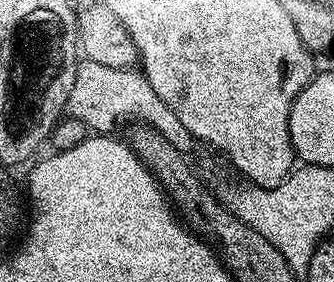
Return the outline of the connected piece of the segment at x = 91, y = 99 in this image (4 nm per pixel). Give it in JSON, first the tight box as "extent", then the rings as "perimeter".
{"extent":[65,59,195,154],"perimeter":[[[82,59],[74,78],[73,89],[70,90],[69,102],[65,112],[68,117],[83,121],[96,133],[107,134],[117,121],[125,118],[145,120],[153,130],[169,140],[177,150],[184,154],[190,153],[195,146],[194,136],[188,133],[185,126],[178,120],[177,114],[165,105],[158,97],[153,86],[149,85],[146,76],[134,69],[114,70],[111,66],[102,66],[99,62]]]}

